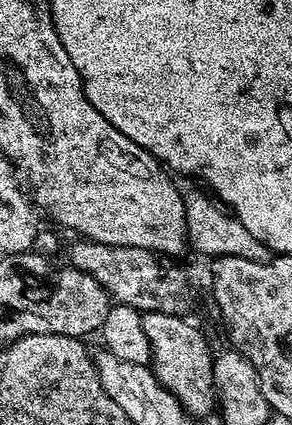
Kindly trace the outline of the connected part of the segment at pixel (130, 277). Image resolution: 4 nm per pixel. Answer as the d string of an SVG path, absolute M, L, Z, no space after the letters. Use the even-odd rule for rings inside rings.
M82 237L76 238L74 241L76 243L71 243L67 247L66 262L72 267L81 269L81 273L89 273L89 277L93 277L93 281L97 281L97 285L105 288L115 303L124 303L140 313L160 311L161 313L184 317L192 314L190 311L195 307L195 291L191 288L191 279L187 276L186 269L178 267L175 261L164 262L155 252L137 249L136 247L114 247Z

